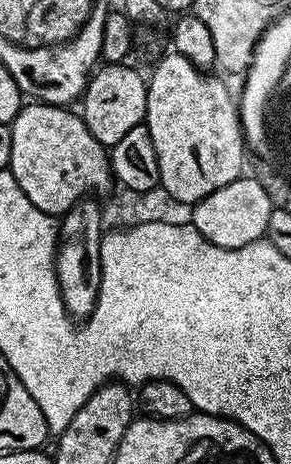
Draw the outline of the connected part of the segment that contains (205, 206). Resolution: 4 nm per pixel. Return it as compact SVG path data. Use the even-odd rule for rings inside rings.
M242 177L231 181L231 185L223 185L223 189L215 189L215 193L199 200L192 208L191 222L193 228L203 233L203 237L216 247L239 249L248 243L258 242L266 234L267 221L273 210L275 208L268 199L262 180Z

